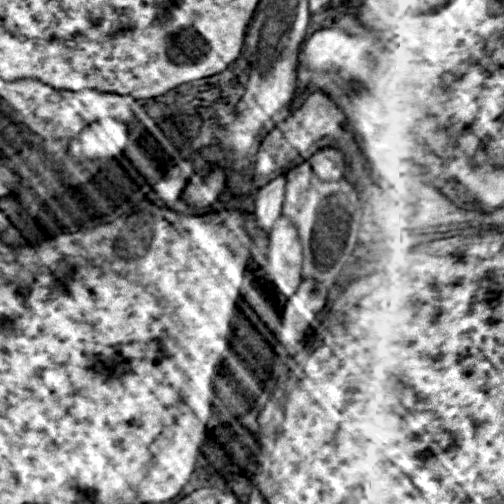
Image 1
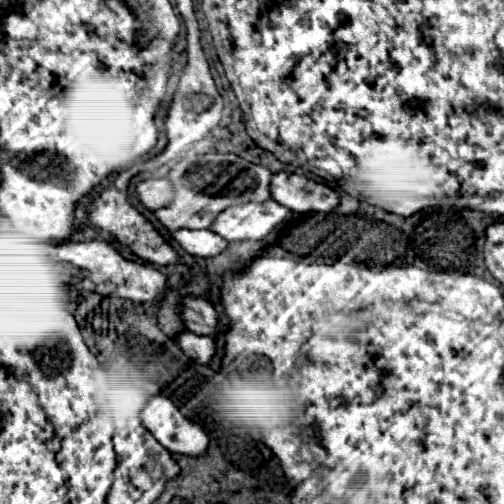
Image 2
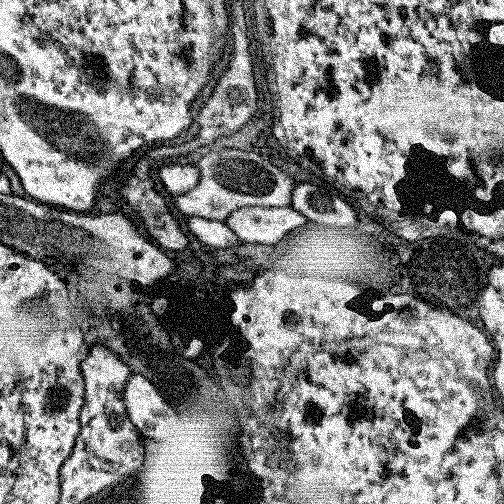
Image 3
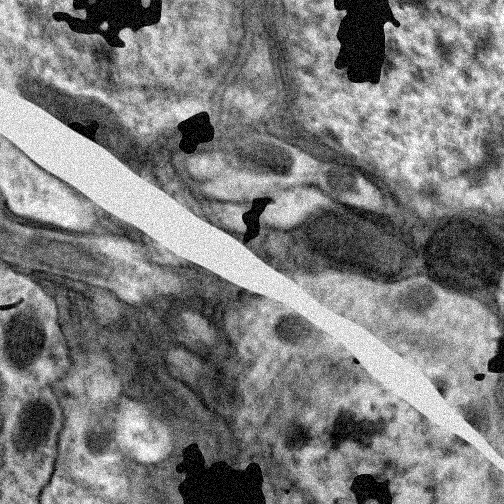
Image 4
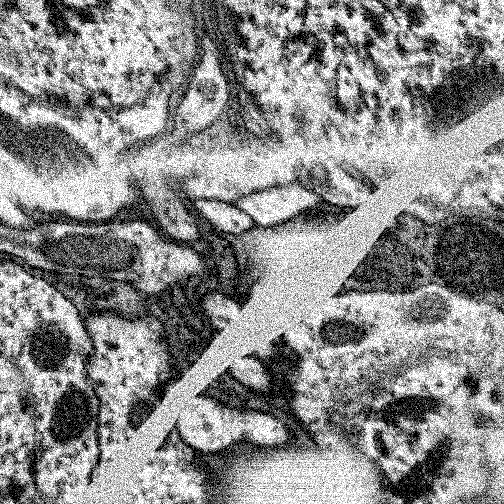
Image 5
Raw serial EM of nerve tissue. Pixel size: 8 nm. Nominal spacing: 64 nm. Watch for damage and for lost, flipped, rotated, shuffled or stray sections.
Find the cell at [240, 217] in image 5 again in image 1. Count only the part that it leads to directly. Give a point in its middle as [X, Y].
[268, 202]

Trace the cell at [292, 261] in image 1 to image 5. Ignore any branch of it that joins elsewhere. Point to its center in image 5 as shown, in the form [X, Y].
[266, 210]

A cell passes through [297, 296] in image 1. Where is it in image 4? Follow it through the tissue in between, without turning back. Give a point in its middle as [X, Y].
[352, 188]

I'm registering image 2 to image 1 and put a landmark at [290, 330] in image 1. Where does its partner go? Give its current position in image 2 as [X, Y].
[313, 202]

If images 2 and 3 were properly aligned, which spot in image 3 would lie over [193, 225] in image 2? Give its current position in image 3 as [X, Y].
[199, 214]

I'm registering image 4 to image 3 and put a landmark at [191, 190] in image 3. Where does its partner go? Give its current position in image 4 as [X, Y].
[204, 174]

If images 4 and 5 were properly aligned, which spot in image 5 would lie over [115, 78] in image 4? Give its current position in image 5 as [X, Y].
[56, 91]

